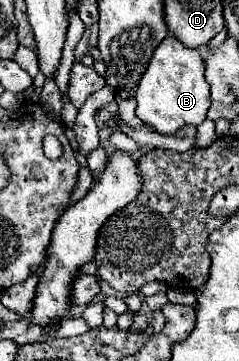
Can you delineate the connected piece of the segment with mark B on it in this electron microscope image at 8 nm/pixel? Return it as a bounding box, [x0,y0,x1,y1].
[137,36,211,136]

